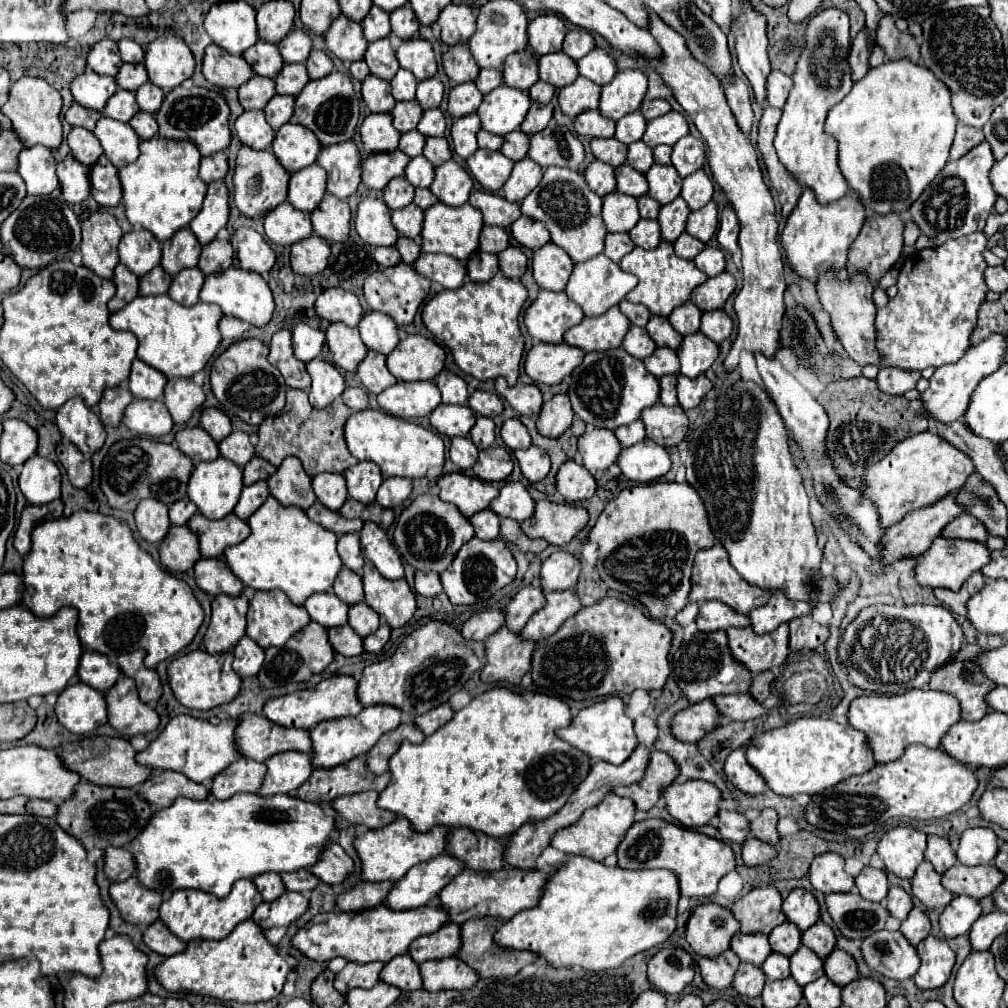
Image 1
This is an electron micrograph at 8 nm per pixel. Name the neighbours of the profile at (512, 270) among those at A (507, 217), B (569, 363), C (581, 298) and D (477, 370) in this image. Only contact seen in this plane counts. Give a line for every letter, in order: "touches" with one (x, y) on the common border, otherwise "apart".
A: apart
B: apart
C: apart
D: touches (508, 277)

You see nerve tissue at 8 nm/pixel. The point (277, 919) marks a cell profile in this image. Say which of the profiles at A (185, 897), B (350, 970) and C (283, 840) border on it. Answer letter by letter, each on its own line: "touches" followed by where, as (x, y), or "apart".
A: touches (254, 909)
B: apart
C: apart

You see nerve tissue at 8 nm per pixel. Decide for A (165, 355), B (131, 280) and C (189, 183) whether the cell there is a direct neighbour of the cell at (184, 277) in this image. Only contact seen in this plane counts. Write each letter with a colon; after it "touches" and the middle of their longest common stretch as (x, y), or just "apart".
A: touches (179, 302)
B: apart
C: apart

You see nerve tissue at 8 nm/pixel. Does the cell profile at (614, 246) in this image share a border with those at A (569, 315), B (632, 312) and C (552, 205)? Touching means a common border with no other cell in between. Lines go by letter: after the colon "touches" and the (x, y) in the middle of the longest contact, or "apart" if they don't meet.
A: apart
B: apart
C: touches (604, 243)

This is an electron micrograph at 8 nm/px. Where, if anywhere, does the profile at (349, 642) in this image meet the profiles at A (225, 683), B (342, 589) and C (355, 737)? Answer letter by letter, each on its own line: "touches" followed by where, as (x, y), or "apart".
A: apart
B: apart
C: apart

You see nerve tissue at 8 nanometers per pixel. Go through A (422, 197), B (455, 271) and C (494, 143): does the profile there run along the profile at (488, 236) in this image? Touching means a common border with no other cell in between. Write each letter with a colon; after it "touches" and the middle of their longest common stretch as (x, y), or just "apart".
A: apart
B: apart
C: apart

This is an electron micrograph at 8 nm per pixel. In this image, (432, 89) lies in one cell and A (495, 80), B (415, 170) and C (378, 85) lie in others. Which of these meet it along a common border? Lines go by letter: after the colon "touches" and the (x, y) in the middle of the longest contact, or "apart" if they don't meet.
A: apart
B: apart
C: apart

